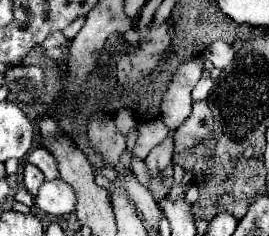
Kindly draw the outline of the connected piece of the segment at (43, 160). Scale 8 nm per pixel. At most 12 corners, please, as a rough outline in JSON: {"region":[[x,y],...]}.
{"region":[[34,148],[28,162],[36,164],[46,180],[56,180],[56,160],[44,148]]}

